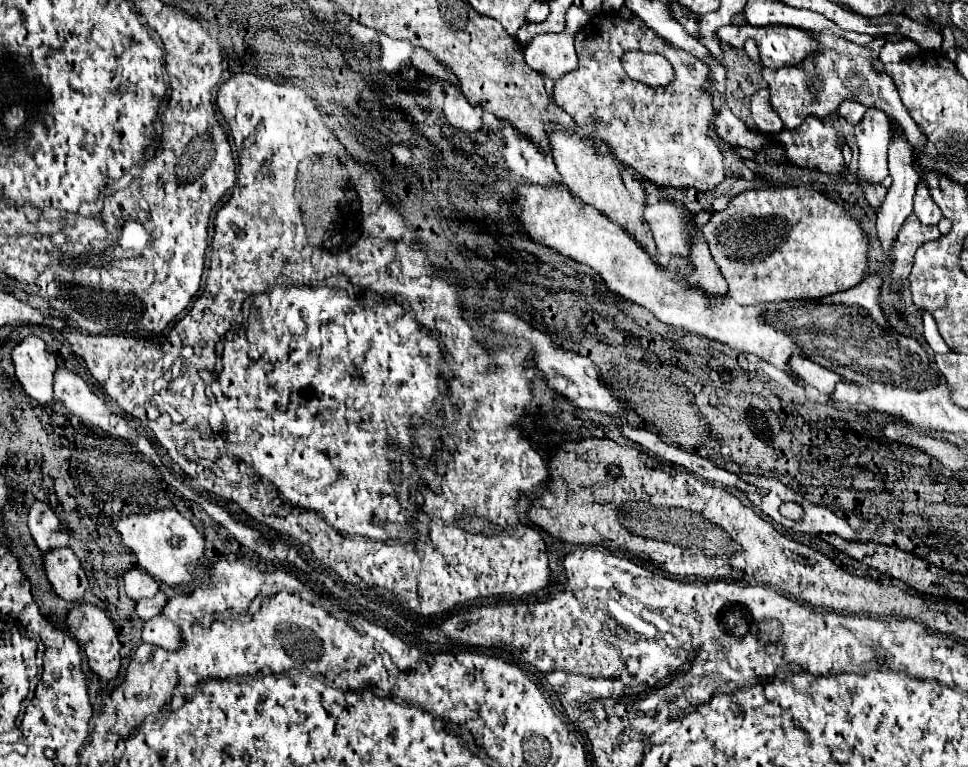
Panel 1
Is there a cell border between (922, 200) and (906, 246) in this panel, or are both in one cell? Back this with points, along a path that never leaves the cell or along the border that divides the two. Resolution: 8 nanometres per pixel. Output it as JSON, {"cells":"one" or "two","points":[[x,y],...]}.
{"cells":"two","points":[[914,213],[917,215],[917,218],[923,224],[937,225]]}

